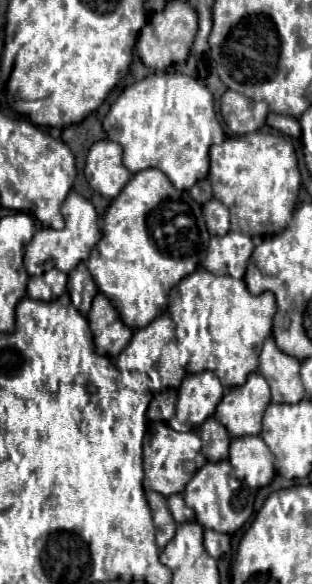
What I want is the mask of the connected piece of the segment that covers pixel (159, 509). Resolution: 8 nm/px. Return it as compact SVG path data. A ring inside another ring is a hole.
M146 492L148 504L152 508L152 516L154 516L154 524L156 524L156 544L162 550L176 534L176 522L166 506L166 498L162 494L154 494L154 492Z

